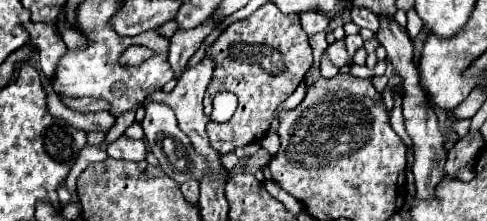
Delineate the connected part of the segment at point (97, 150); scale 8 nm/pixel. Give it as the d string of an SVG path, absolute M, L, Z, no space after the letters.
M84 146L84 148L80 150L80 156L78 156L76 164L72 166L72 170L70 170L68 178L66 178L70 194L76 192L76 178L80 176L80 172L82 172L88 164L92 164L92 162L102 162L102 160L106 160L106 158L108 158L107 152L104 152L100 146Z

